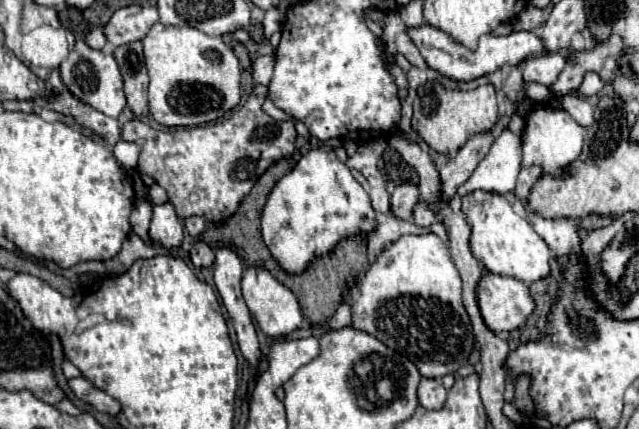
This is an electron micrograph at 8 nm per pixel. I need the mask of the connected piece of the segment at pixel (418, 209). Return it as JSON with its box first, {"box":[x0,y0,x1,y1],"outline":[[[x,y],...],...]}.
{"box":[414,201,436,227],"outline":[[[420,201],[420,203],[414,207],[414,223],[416,223],[418,227],[430,227],[434,221],[436,221],[434,213],[430,213],[430,211],[426,209],[426,203]]]}

